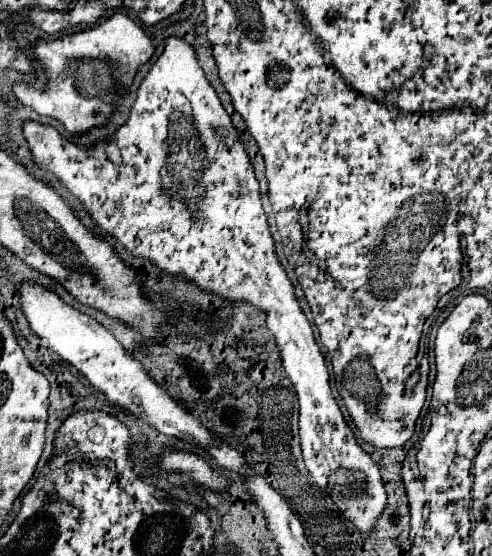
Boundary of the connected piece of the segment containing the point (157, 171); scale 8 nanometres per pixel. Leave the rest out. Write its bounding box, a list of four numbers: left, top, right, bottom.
[23,37,387,535]

